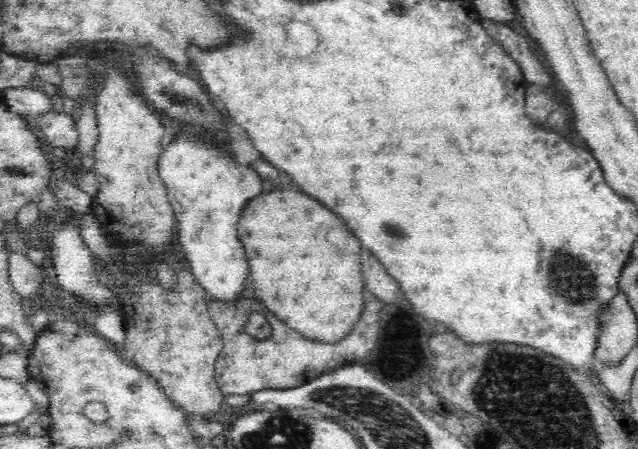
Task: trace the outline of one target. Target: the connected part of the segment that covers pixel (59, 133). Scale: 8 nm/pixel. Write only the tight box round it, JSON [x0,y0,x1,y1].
[36,111,78,151]

